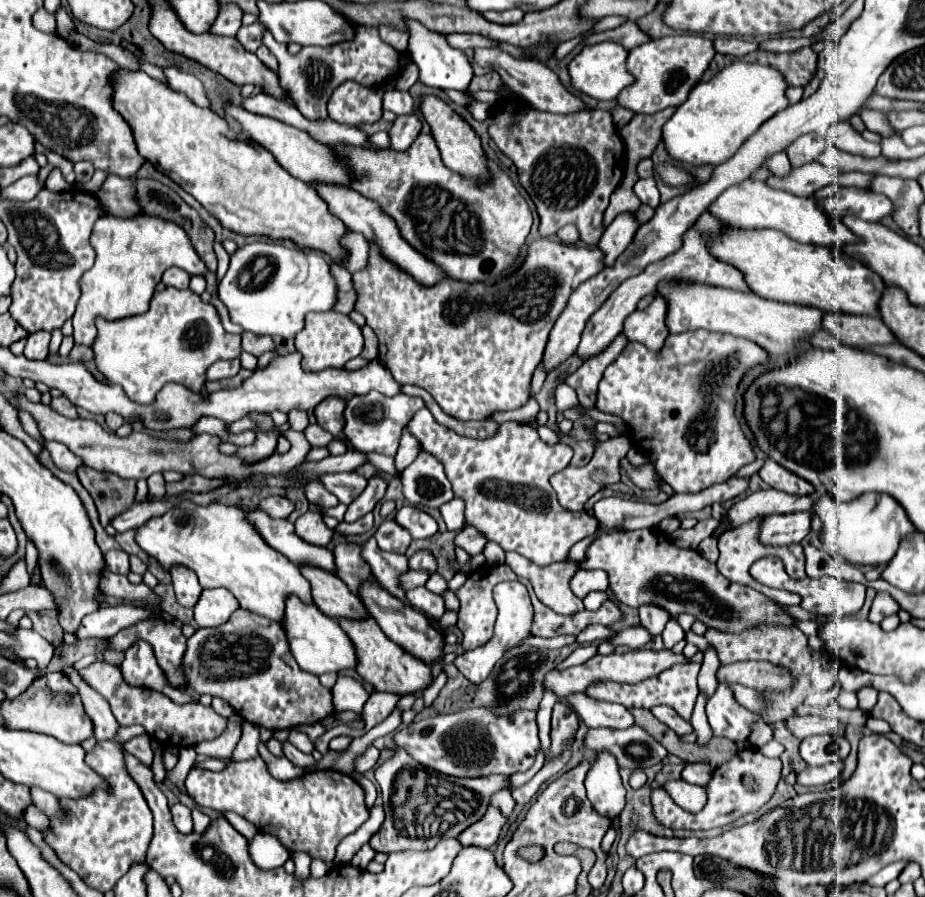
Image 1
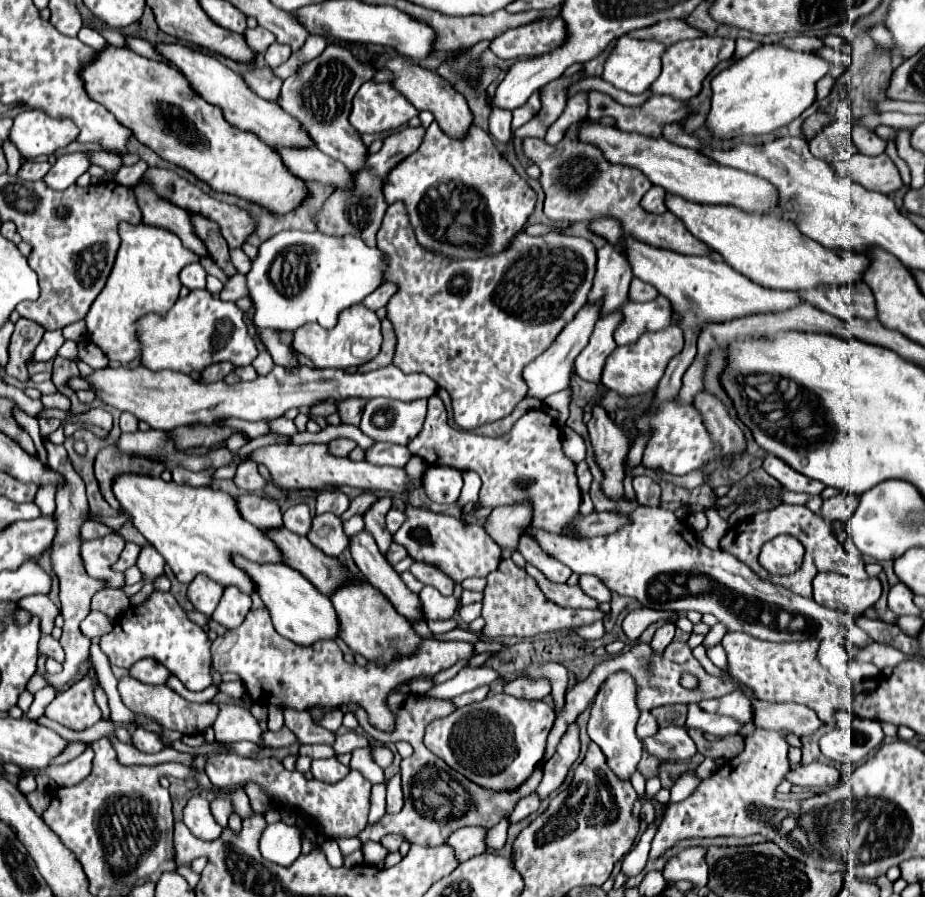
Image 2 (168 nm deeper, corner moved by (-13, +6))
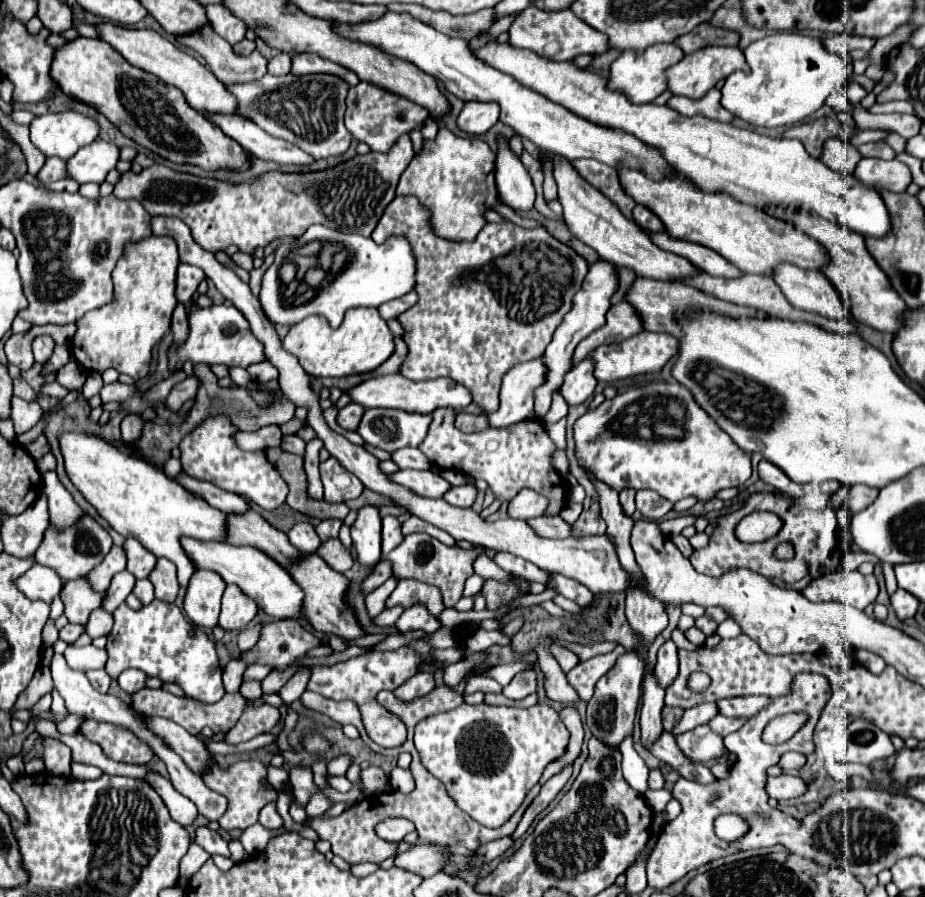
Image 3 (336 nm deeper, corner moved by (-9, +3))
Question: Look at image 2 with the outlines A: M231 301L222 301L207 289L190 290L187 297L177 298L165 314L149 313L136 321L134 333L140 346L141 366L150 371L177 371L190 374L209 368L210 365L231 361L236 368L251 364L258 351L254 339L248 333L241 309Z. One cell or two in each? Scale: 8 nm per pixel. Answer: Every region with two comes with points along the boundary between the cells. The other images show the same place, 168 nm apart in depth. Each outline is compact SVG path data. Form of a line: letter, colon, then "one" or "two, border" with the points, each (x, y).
A: one

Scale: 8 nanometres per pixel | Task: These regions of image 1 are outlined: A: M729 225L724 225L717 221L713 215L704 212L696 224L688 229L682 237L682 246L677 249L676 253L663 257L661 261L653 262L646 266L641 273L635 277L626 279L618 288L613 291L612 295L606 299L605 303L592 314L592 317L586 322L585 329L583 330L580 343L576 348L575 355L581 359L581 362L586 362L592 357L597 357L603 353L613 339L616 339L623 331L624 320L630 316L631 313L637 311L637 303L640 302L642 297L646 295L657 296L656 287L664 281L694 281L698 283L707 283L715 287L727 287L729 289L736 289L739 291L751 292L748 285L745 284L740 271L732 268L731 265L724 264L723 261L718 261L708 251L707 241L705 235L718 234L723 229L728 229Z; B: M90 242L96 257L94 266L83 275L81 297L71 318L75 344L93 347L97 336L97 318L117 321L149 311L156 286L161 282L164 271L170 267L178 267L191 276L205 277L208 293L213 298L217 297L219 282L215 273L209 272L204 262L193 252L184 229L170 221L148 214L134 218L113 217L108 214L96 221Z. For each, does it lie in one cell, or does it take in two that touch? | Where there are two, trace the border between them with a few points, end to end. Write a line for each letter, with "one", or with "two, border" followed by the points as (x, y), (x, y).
A: one
B: one

